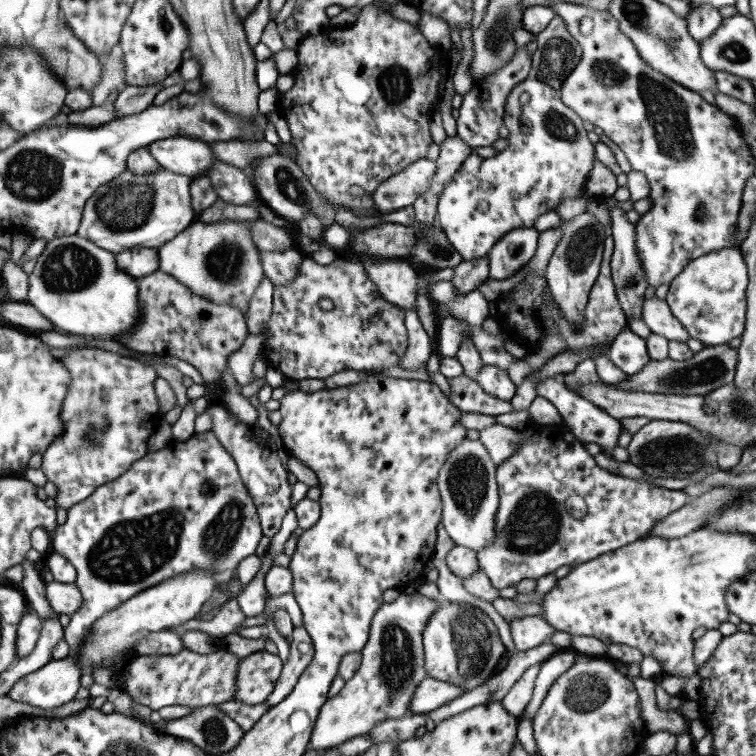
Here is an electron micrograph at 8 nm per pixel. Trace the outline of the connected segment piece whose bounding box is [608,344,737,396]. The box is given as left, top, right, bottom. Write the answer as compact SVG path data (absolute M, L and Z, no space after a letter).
M728 344L703 347L696 354L693 354L689 360L682 362L675 362L668 357L664 360L650 360L650 362L643 366L638 373L633 375L626 375L625 381L619 385L608 385L611 388L618 388L618 390L627 390L628 392L643 392L647 394L663 394L665 396L703 396L716 390L717 388L726 386L732 383L734 378L734 371L736 369L736 348L730 348Z

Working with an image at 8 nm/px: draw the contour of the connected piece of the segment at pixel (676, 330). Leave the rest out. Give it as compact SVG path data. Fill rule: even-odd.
M655 295L650 298L643 296L640 320L651 333L658 334L659 337L665 338L667 341L675 340L685 343L689 339L686 331L670 314L666 301L660 300Z

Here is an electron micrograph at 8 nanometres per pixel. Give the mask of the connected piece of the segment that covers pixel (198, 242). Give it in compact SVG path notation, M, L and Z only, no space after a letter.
M199 220L186 226L171 240L163 243L157 249L158 269L171 275L181 284L185 285L192 293L205 297L215 303L227 303L235 306L237 310L245 313L249 299L255 291L255 287L261 283L263 268L259 264L259 250L251 242L251 230L249 223L230 220L217 221L215 223L202 223Z

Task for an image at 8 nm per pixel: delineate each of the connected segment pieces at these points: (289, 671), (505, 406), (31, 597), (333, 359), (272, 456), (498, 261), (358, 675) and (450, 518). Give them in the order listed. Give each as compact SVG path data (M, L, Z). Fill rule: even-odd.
M292 626L291 637L291 642L288 642L288 658L282 665L279 678L274 683L271 694L265 698L265 704L270 707L281 702L293 690L298 676L313 656L310 636L302 626Z
M464 375L448 380L450 385L449 402L460 412L477 413L482 415L497 416L513 412L510 401L504 401L485 395L480 387Z
M23 560L21 568L23 569L23 580L21 580L18 589L40 619L49 618L53 610L44 598L42 577L37 574L33 562L29 560Z
M305 255L291 283L272 287L272 310L261 333L264 342L260 354L268 367L297 382L303 379L323 380L345 369L371 371L397 366L407 345L403 318L402 309L398 310L397 306L381 298L358 262L351 258L334 259L327 265L320 265ZM323 298L331 300L331 310L321 310L317 302Z
M221 402L211 403L206 410L211 418L210 431L215 435L219 444L231 456L237 467L241 482L245 485L247 493L250 494L255 512L260 522L263 536L271 538L280 527L285 512L291 506L292 485L287 482L287 473L279 456L277 456L277 446L273 438L257 424L248 425L235 419Z
M531 227L511 229L486 254L488 278L505 279L531 260L539 232Z
M399 590L394 601L383 603L373 614L367 637L367 642L361 649L361 660L353 676L333 697L329 697L317 713L306 750L332 749L343 744L353 736L365 735L373 726L389 718L401 718L409 713L409 702L417 684L426 677L424 669L424 654L422 649L422 632L427 625L431 613L441 605L441 600L429 600L417 592L405 594Z
M465 437L458 442L439 467L437 490L441 499L441 525L455 545L467 547L475 552L491 543L493 539L493 512L499 502L498 487L495 482L495 464L479 439Z

